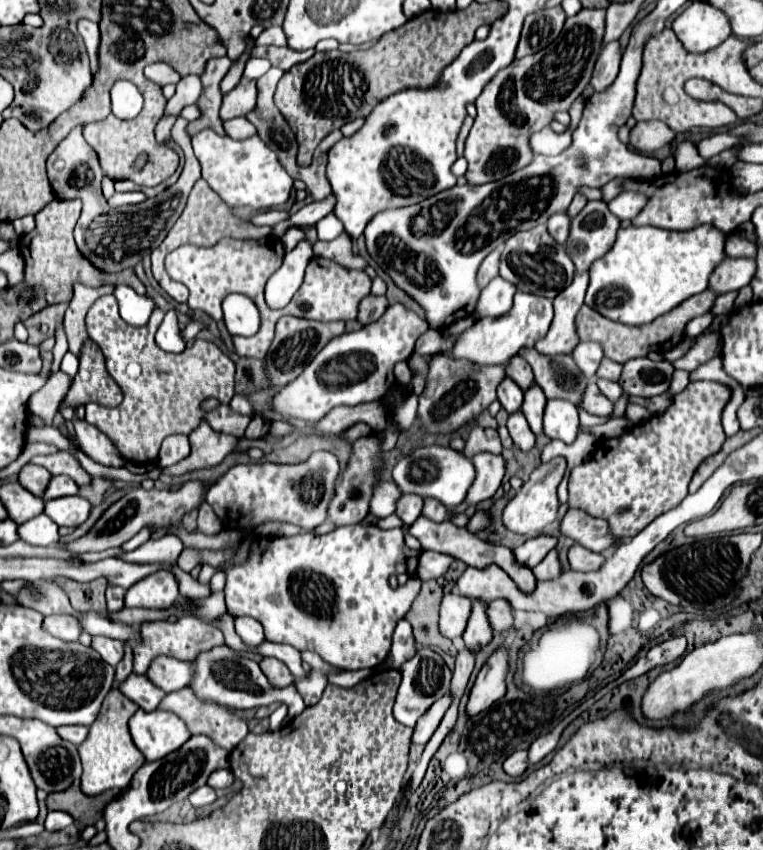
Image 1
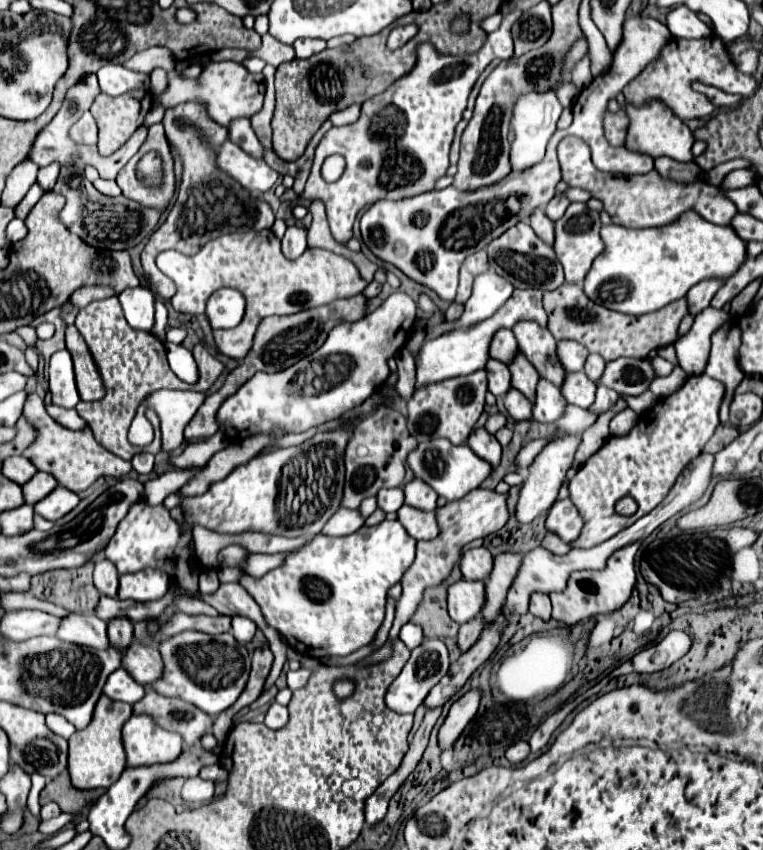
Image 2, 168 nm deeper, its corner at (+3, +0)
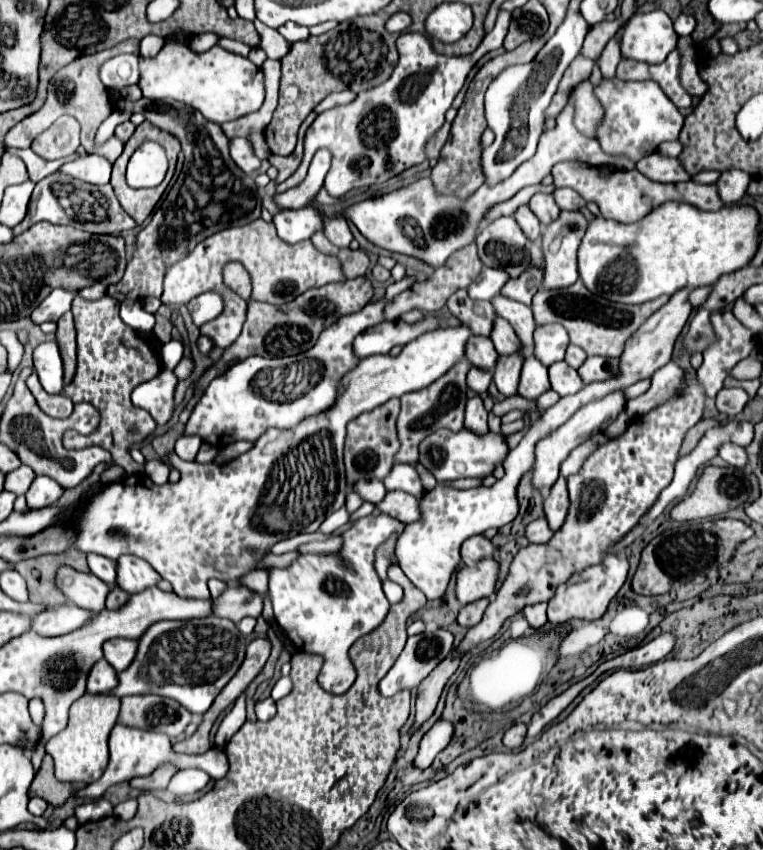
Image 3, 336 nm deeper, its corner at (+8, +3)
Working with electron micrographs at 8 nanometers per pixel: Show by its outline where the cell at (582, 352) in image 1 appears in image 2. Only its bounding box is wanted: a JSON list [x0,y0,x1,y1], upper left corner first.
[558,341,588,371]

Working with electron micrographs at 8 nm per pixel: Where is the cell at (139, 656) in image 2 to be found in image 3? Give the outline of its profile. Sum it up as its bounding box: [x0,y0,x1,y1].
[103,640,137,670]

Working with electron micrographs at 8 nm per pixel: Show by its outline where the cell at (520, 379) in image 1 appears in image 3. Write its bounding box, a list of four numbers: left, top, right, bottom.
[449,290,495,336]

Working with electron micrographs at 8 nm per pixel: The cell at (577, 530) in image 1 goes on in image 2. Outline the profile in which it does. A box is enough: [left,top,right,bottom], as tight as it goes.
[546,499,582,543]

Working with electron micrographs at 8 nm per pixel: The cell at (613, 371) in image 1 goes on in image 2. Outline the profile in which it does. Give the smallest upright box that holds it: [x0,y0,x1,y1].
[584,355,606,381]

